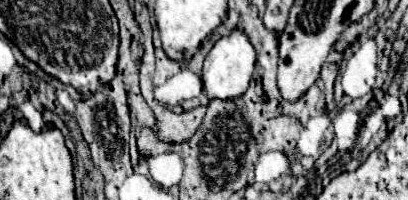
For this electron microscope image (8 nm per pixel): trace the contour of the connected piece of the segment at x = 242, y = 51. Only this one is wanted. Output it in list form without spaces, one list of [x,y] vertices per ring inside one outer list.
[[[233,29],[229,35],[221,37],[207,53],[205,65],[201,71],[203,89],[207,91],[207,97],[209,99],[233,99],[233,97],[243,95],[253,75],[253,69],[255,69],[255,57],[257,57],[255,47],[245,35],[245,31]]]

